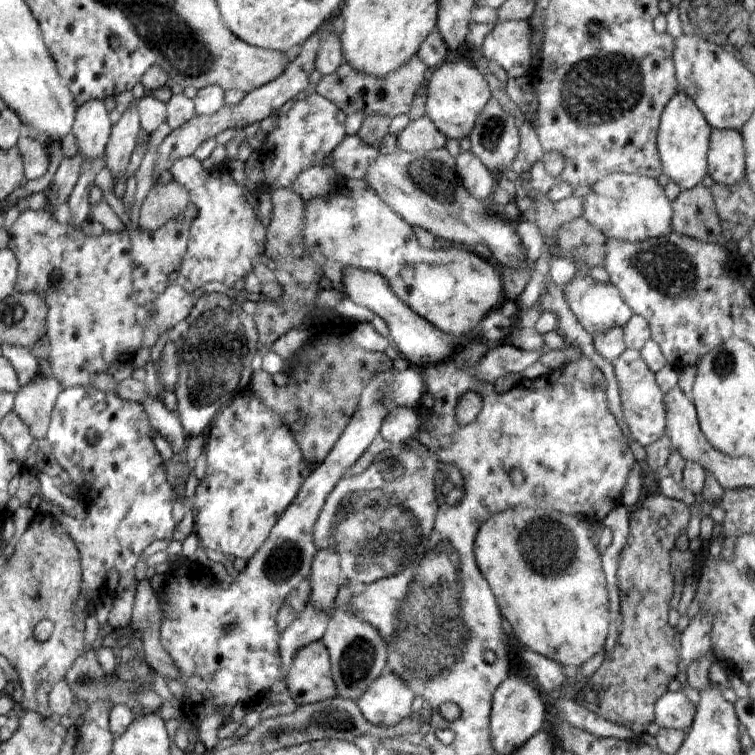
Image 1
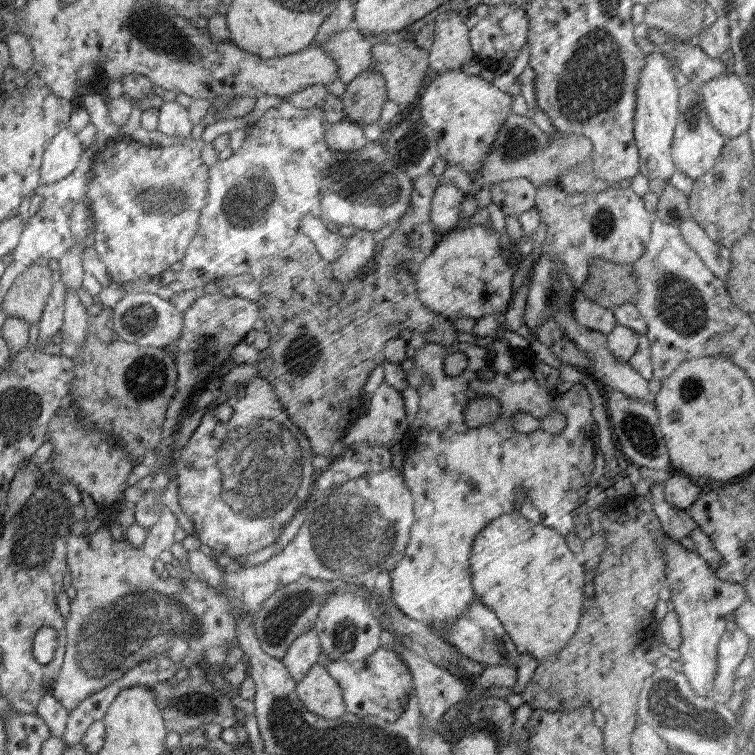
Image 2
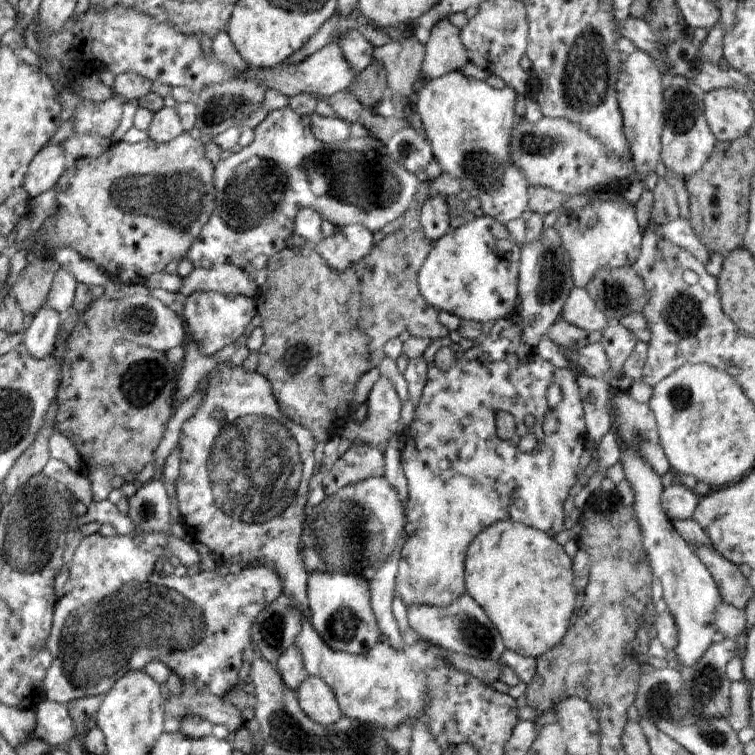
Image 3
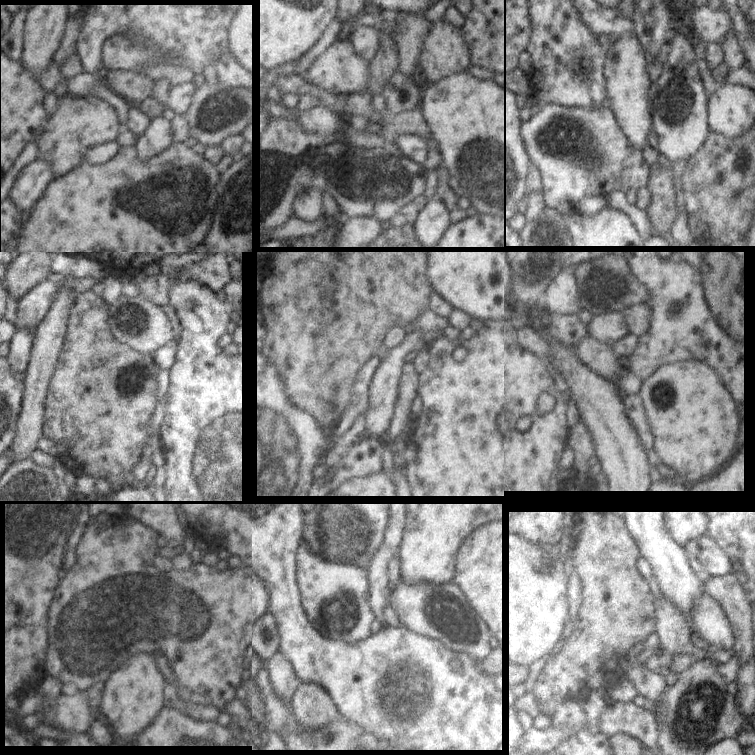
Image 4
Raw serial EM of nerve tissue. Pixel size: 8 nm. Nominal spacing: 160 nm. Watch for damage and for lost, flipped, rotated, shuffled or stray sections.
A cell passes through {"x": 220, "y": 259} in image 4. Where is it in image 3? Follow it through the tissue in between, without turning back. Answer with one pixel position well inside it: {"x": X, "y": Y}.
{"x": 227, "y": 279}

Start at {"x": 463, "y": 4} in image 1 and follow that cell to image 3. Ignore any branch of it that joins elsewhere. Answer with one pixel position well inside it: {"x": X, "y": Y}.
{"x": 445, "y": 53}

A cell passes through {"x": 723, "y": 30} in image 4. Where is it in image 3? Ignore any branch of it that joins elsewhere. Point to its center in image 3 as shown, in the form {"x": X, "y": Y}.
{"x": 698, "y": 12}

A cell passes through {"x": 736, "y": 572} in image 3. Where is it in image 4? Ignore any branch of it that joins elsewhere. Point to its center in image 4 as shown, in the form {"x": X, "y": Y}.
{"x": 728, "y": 592}

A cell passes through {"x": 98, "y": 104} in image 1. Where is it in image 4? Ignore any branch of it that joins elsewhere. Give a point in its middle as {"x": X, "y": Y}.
{"x": 32, "y": 181}

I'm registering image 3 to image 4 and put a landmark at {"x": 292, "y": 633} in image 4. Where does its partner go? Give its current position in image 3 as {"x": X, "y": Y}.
{"x": 294, "y": 638}

